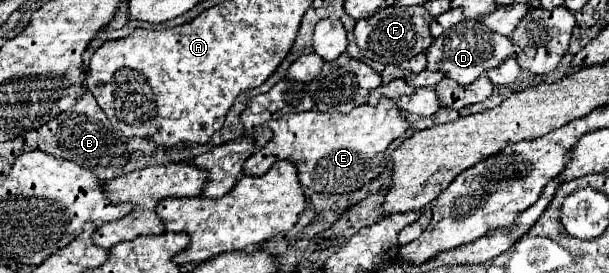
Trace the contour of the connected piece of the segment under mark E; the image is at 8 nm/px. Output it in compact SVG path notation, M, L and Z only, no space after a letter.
M380 101L380 105L374 107L354 107L348 115L318 111L284 115L270 121L270 129L272 141L248 157L242 167L242 175L264 175L280 159L300 159L296 161L296 167L304 165L300 167L300 183L306 185L306 189L320 193L342 193L340 189L360 189L380 173L386 163L384 151L394 139L404 135L408 123L396 105Z

